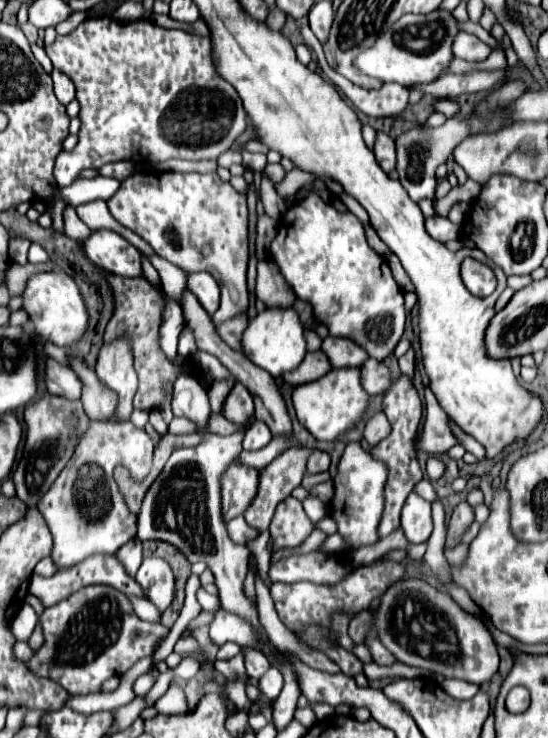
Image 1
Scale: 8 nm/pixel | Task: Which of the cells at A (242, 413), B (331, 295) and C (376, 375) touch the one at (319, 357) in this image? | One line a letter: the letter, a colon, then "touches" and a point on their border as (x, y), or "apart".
A: apart
B: apart
C: apart

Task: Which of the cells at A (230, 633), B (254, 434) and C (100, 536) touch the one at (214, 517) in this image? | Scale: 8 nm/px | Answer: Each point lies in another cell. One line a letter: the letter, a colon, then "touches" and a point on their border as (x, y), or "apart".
A: touches (241, 620)
B: touches (242, 441)
C: touches (136, 525)

